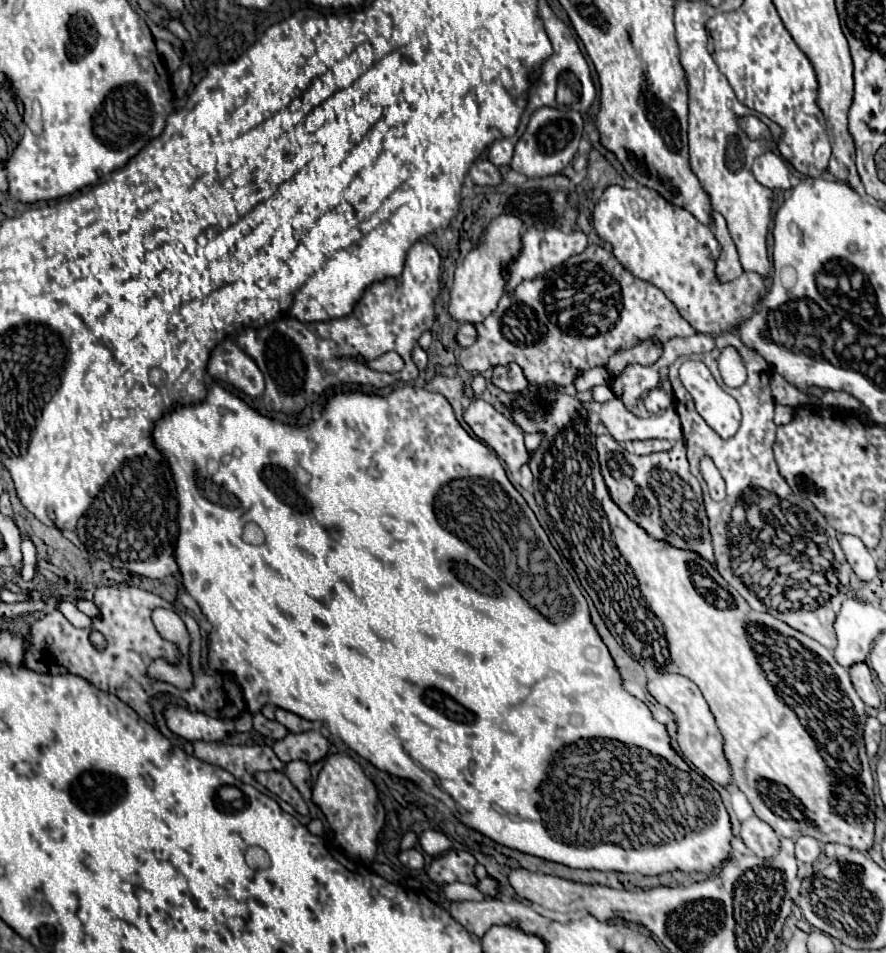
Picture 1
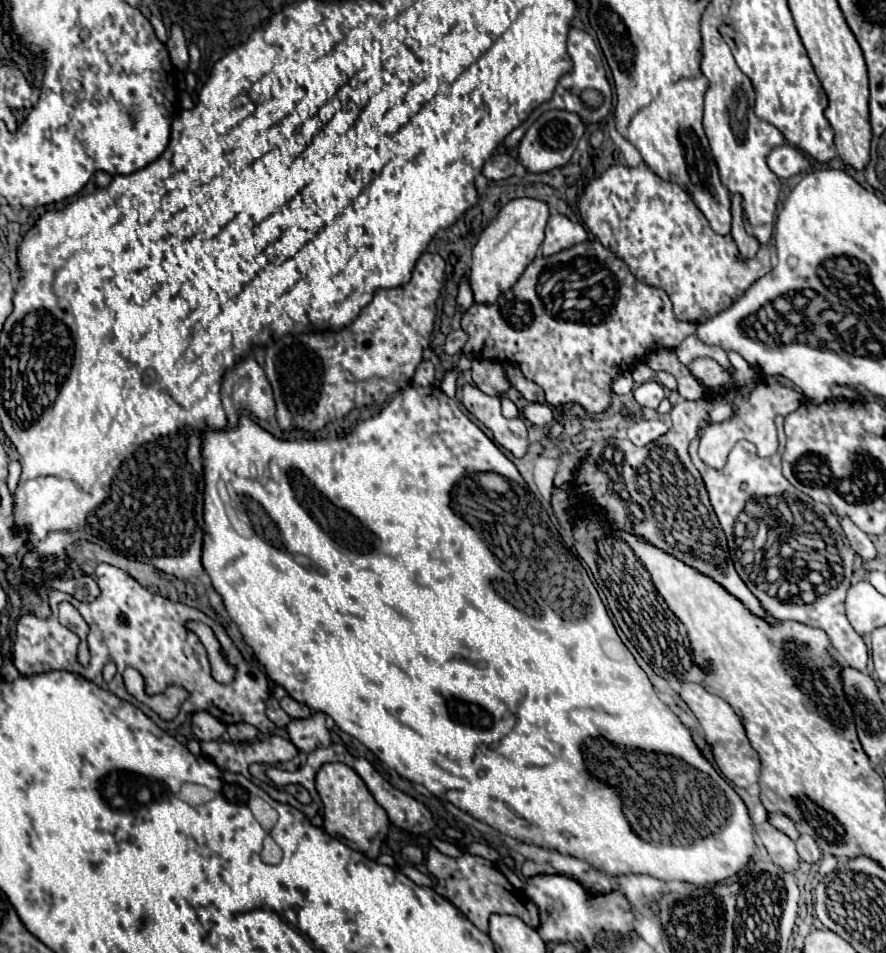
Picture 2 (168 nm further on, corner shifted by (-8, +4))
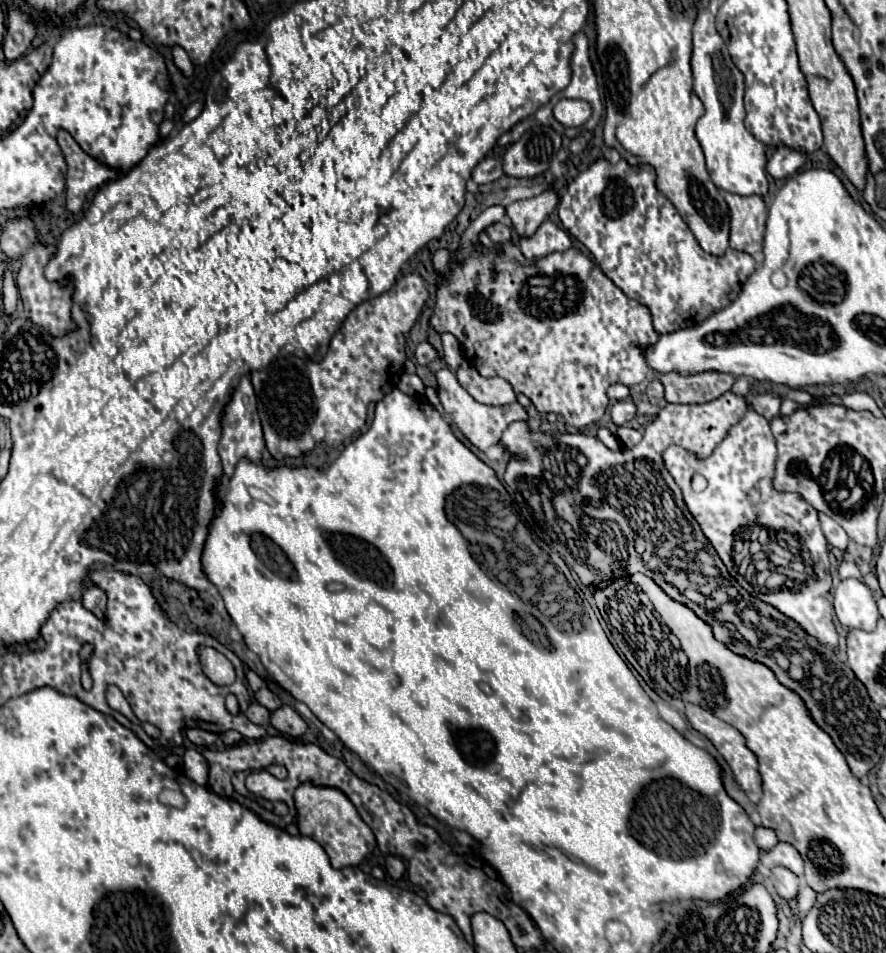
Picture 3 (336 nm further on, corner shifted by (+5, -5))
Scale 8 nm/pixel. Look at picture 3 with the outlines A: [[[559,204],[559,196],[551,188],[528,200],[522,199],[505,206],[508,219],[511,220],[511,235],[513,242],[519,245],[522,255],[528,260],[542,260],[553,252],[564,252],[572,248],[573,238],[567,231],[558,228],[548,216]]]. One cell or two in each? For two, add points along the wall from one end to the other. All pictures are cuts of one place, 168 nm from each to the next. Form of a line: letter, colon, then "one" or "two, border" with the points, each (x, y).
A: two, border (547, 219), (531, 235), (523, 237), (518, 243)

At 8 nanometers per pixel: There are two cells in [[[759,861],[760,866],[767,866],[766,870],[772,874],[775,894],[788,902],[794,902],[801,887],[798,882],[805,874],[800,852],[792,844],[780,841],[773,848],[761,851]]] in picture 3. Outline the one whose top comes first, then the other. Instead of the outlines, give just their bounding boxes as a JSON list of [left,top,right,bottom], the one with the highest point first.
[[759,841,804,878],[769,866,801,902]]

